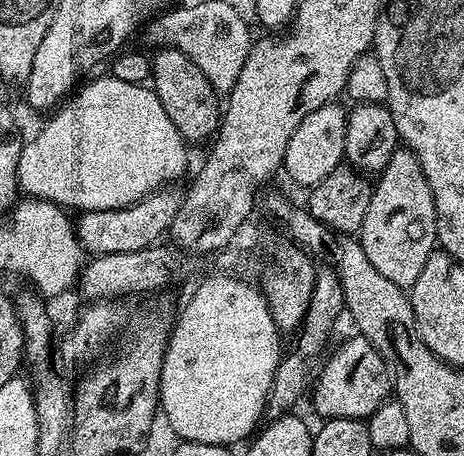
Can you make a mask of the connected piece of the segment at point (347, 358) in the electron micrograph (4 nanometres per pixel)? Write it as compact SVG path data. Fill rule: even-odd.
M358 333L352 334L352 339L347 339L335 352L330 352L331 360L320 366L317 371L317 378L313 383L313 390L310 392L311 403L315 411L323 415L324 420L328 419L362 419L366 421L374 411L387 400L393 391L393 375L389 370L389 364L382 351L377 350L368 339Z

